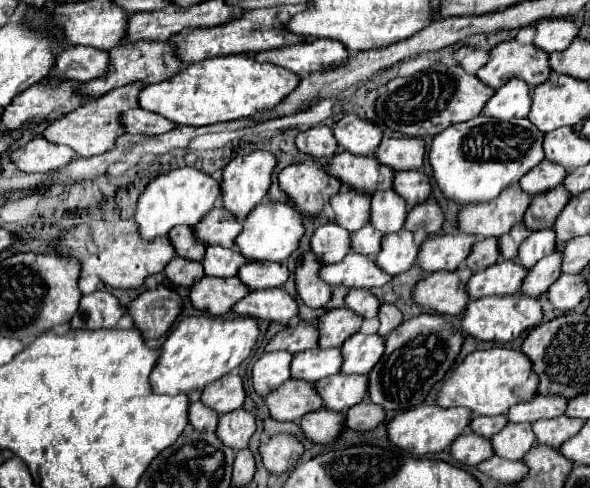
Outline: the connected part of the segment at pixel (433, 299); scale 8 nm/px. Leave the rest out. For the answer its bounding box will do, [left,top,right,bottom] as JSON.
[412,266,472,316]

